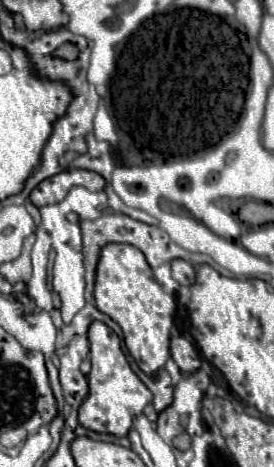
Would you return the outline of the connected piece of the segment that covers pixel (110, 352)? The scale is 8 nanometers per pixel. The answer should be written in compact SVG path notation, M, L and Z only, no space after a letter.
M93 321L89 327L91 343L91 371L89 371L89 395L79 407L79 423L95 433L107 433L115 437L125 437L135 417L153 401L153 393L141 383L141 379L129 367L127 357L121 351L119 337L101 321Z

